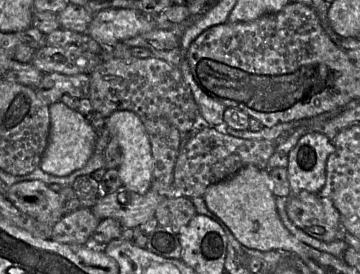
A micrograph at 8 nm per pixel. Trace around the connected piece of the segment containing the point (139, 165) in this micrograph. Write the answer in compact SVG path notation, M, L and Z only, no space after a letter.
M118 110L106 118L106 128L118 141L122 161L118 168L127 189L145 194L152 186L151 144L141 118L129 110Z

